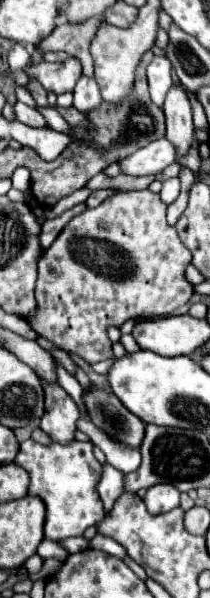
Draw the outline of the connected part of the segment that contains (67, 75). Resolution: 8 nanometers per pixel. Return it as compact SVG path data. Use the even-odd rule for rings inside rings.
M74 56L64 62L40 62L40 64L28 64L22 68L28 76L36 78L46 90L52 90L54 94L72 92L76 86L76 80L82 76L82 64Z

